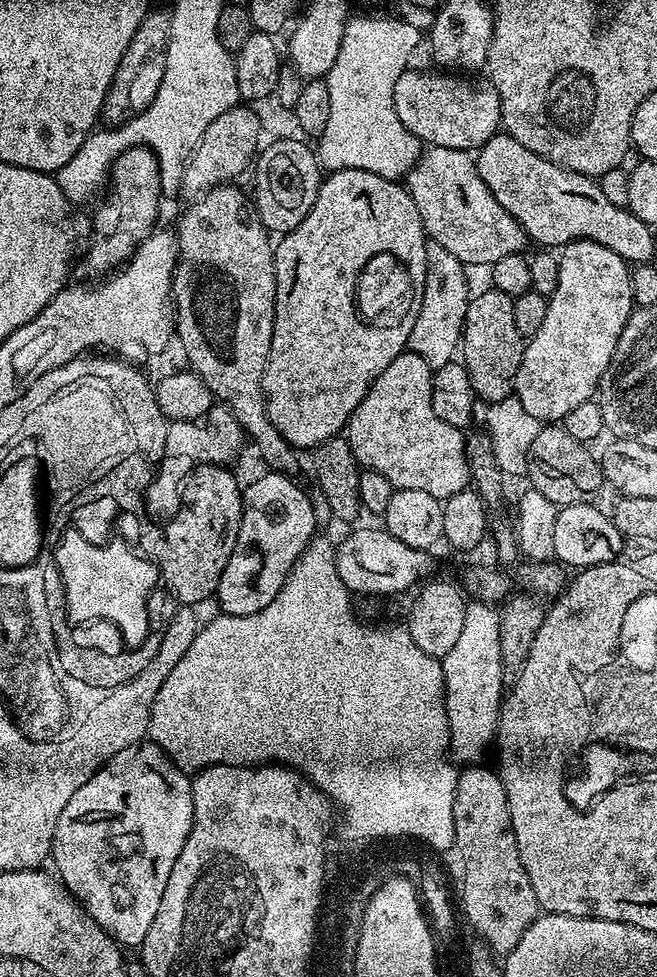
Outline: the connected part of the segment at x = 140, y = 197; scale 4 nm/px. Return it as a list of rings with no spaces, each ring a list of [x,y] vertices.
[[[143,146],[128,148],[112,164],[107,188],[103,193],[104,201],[97,206],[96,213],[91,213],[92,235],[86,245],[88,268],[100,272],[96,274],[107,274],[127,262],[136,247],[157,227],[156,215],[162,201],[158,158]]]

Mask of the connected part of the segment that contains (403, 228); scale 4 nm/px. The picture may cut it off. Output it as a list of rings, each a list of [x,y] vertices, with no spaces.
[[[338,169],[331,174],[325,175],[320,182],[320,189],[314,198],[314,206],[310,206],[310,210],[306,214],[306,218],[302,218],[302,222],[298,222],[298,226],[294,226],[294,230],[283,233],[279,237],[278,243],[275,245],[276,253],[276,309],[274,310],[274,334],[270,342],[270,354],[266,362],[266,370],[264,371],[264,394],[265,402],[268,405],[270,422],[274,424],[274,429],[278,430],[279,434],[286,442],[293,445],[297,450],[314,450],[322,442],[326,442],[332,436],[341,435],[348,427],[348,419],[354,414],[354,410],[358,406],[358,402],[362,402],[362,398],[366,398],[366,394],[370,390],[370,386],[378,378],[378,374],[382,374],[382,370],[386,370],[386,366],[390,366],[390,362],[394,362],[394,358],[398,358],[400,352],[405,351],[408,347],[408,339],[410,338],[410,326],[414,326],[414,316],[418,314],[420,309],[420,294],[421,289],[412,280],[408,280],[408,272],[416,272],[423,274],[426,270],[426,246],[428,245],[428,237],[424,235],[424,227],[422,226],[422,218],[418,218],[418,206],[414,206],[414,198],[410,198],[407,187],[403,183],[395,180],[387,180],[384,177],[379,177],[378,174],[367,172],[362,169]]]

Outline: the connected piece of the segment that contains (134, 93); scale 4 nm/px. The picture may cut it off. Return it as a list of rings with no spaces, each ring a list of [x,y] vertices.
[[[149,10],[144,13],[140,25],[134,30],[126,50],[122,54],[122,62],[118,62],[118,70],[112,79],[112,85],[104,99],[102,116],[109,125],[125,123],[133,115],[149,104],[158,94],[158,86],[162,86],[162,74],[166,74],[166,50],[168,49],[169,13]]]

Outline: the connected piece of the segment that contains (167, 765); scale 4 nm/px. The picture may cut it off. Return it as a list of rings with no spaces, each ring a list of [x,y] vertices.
[[[151,742],[130,746],[70,794],[70,802],[66,802],[62,818],[58,818],[52,839],[50,860],[56,863],[55,875],[76,903],[87,911],[89,920],[107,932],[117,944],[125,949],[135,949],[143,944],[146,930],[150,930],[150,922],[154,922],[154,914],[158,914],[162,890],[166,890],[166,882],[170,882],[170,870],[174,870],[182,846],[186,846],[193,818],[189,773],[162,746]]]

